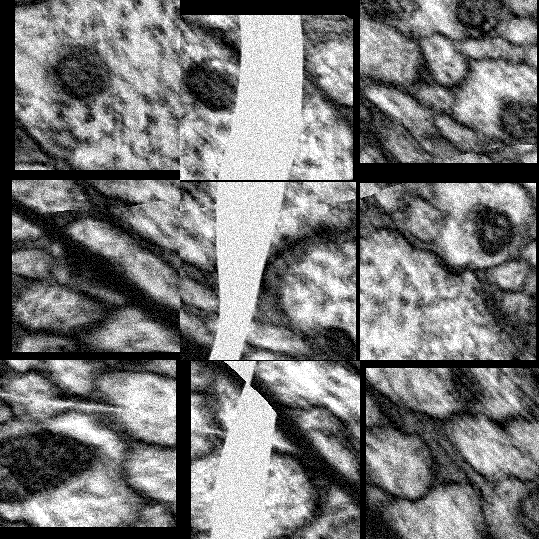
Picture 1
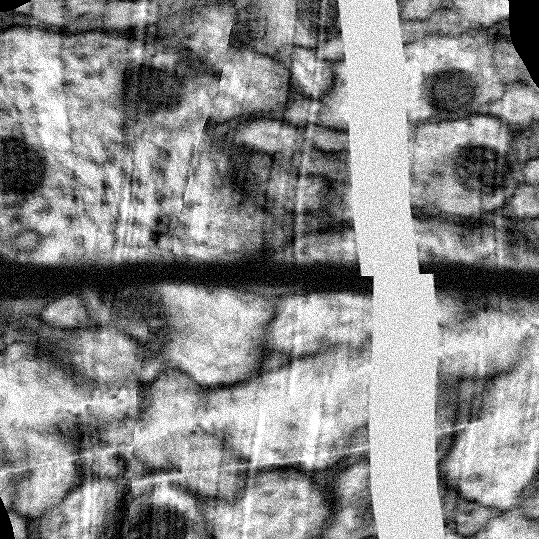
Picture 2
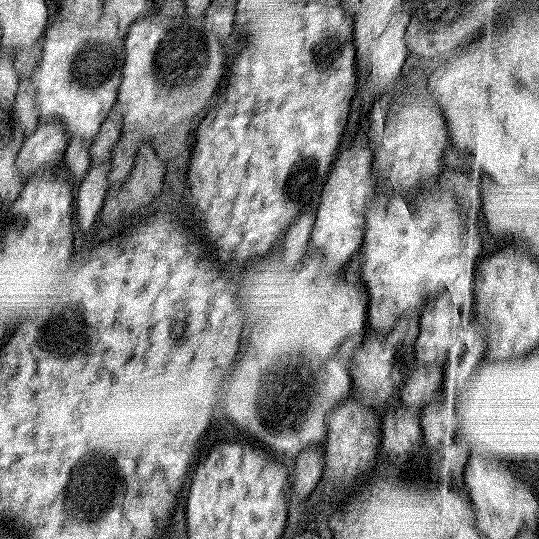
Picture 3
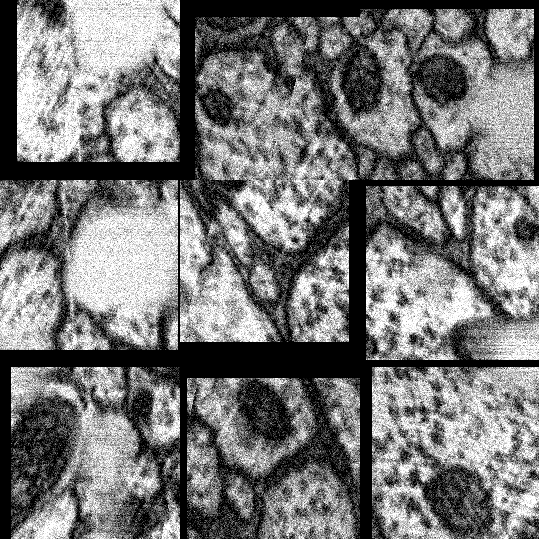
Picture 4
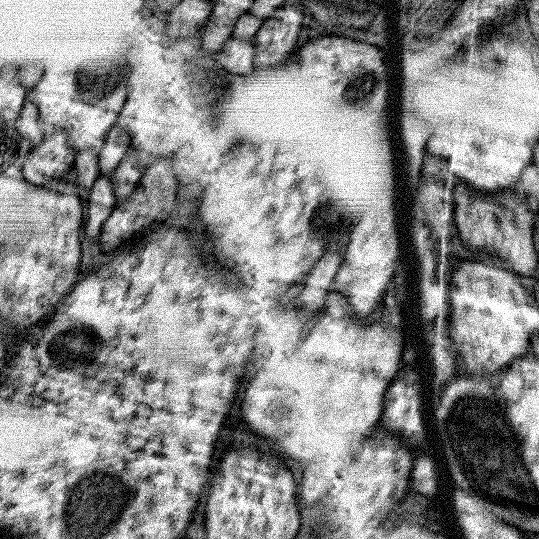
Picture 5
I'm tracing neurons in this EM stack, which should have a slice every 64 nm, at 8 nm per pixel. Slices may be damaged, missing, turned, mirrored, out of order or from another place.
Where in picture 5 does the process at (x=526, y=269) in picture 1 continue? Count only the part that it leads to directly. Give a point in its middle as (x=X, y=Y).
(x=237, y=56)

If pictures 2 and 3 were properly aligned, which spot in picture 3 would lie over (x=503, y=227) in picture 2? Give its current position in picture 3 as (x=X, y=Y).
(x=235, y=41)

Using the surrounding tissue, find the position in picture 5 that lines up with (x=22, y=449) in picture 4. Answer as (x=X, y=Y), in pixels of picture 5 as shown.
(x=505, y=442)

